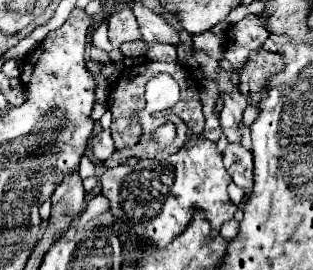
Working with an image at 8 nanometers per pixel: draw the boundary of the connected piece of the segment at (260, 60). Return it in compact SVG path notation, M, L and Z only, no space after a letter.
M260 49L256 55L252 55L250 63L238 71L240 75L240 93L242 95L250 95L248 99L252 103L248 103L246 111L244 111L244 125L250 127L252 119L256 117L258 109L258 101L264 97L264 87L268 85L268 79L272 79L272 75L280 73L284 69L284 59L278 53L268 53L264 49Z

